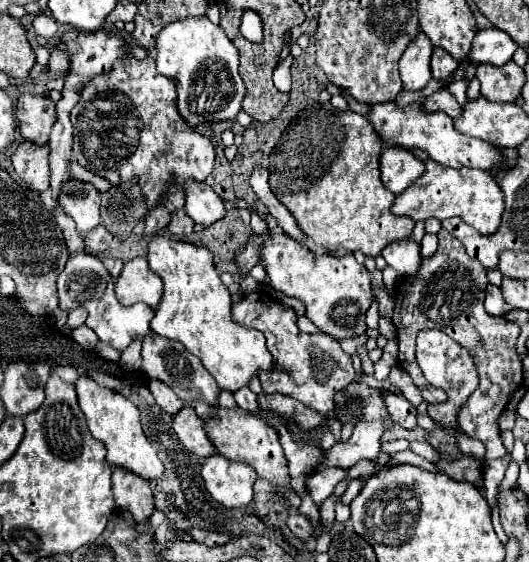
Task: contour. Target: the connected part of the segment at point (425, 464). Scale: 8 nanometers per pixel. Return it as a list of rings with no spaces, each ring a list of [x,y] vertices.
[[[409,449],[393,454],[386,468],[389,470],[392,467],[401,463],[408,463],[427,471],[431,471],[433,473],[439,473],[439,470],[437,469],[437,467],[435,467],[435,464],[411,452],[411,450]]]

